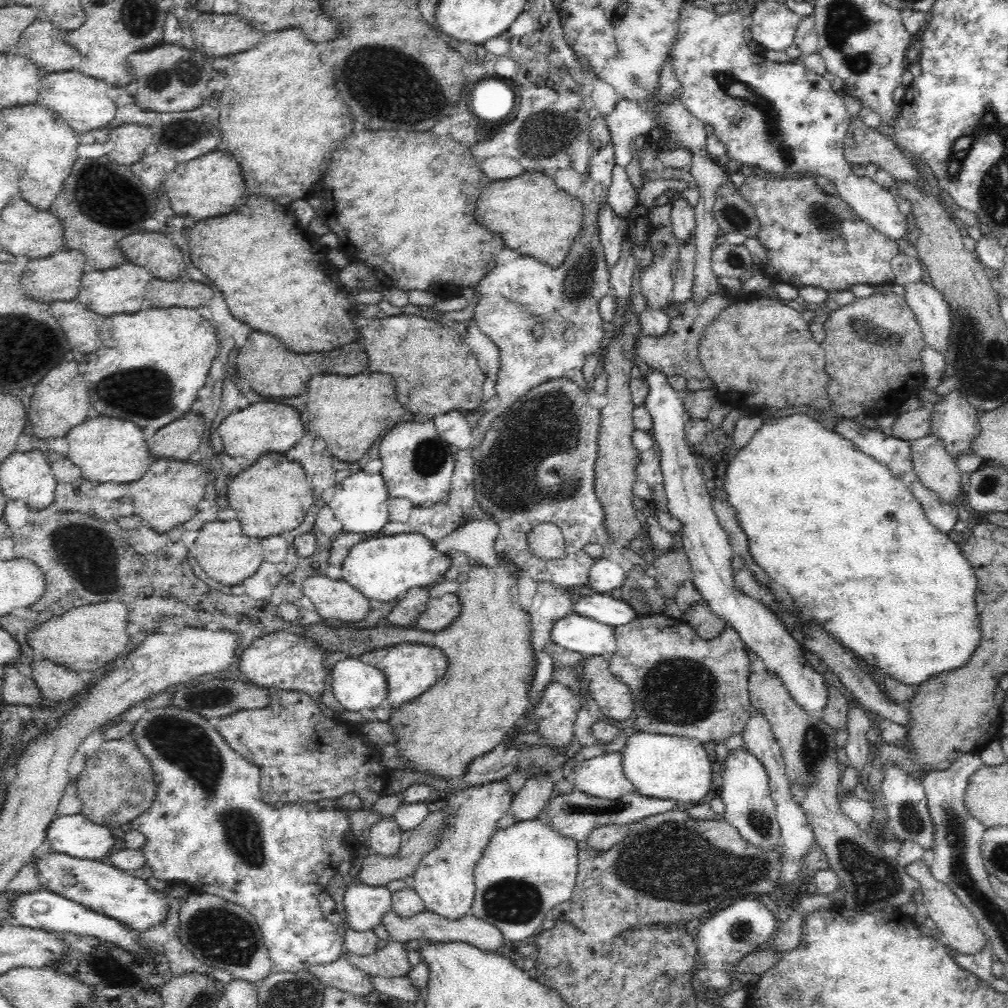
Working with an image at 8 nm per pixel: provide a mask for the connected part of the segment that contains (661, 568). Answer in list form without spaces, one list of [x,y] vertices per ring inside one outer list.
[[[683,547],[670,548],[665,554],[659,554],[649,563],[656,567],[655,579],[664,596],[670,598],[680,585],[690,578],[691,564]]]

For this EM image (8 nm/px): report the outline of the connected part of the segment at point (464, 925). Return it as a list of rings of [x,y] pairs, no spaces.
[[[390,910],[384,915],[382,920],[388,932],[390,933],[389,939],[391,941],[398,941],[405,943],[414,939],[426,939],[433,943],[449,943],[449,942],[464,942],[468,943],[482,951],[498,952],[504,946],[504,935],[498,927],[476,918],[472,914],[468,914],[459,918],[458,920],[442,918],[430,911],[424,910],[422,913],[416,914],[411,919],[402,919]]]

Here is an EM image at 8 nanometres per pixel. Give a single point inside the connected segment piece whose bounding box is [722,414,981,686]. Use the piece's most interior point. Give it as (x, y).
(820, 516)

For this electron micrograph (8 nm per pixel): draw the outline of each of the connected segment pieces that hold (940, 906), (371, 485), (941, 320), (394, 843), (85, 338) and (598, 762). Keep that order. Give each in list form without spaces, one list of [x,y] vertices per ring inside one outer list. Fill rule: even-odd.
[[[922,860],[912,862],[908,867],[904,867],[906,874],[921,886],[922,893],[924,893],[924,905],[927,907],[929,916],[936,923],[936,927],[940,929],[941,939],[948,943],[954,950],[962,954],[978,954],[988,946],[988,938],[977,924],[977,920],[973,917],[971,912],[962,905],[962,902],[940,882],[937,882],[929,870],[929,866]]]
[[[352,472],[342,482],[334,486],[335,490],[328,504],[330,510],[340,524],[341,533],[350,534],[372,534],[380,532],[389,522],[389,492],[381,473],[370,474],[367,472]]]
[[[926,283],[903,284],[904,300],[921,326],[925,341],[938,352],[944,353],[950,334],[950,307],[933,285]]]
[[[393,817],[384,818],[371,828],[368,847],[372,854],[392,858],[400,850],[402,833]]]
[[[72,299],[70,302],[56,301],[51,303],[50,314],[58,320],[62,330],[66,332],[68,342],[80,352],[88,354],[99,349],[100,326],[106,320],[103,315]]]
[[[620,752],[601,753],[597,757],[584,759],[574,767],[575,776],[571,780],[575,788],[590,797],[608,799],[610,801],[620,798],[622,795],[635,792],[634,785],[625,777]]]

